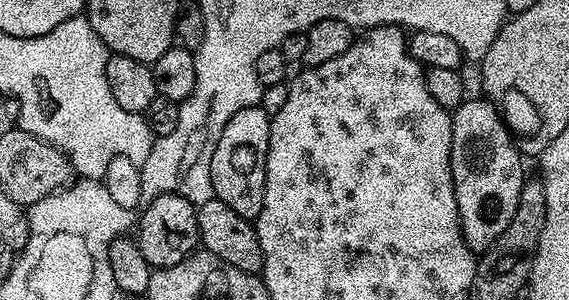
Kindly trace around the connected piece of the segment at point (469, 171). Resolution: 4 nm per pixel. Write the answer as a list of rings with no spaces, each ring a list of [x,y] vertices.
[[[465,100],[452,114],[452,175],[464,238],[473,248],[488,248],[510,224],[526,175],[511,130],[491,102],[479,101]]]

